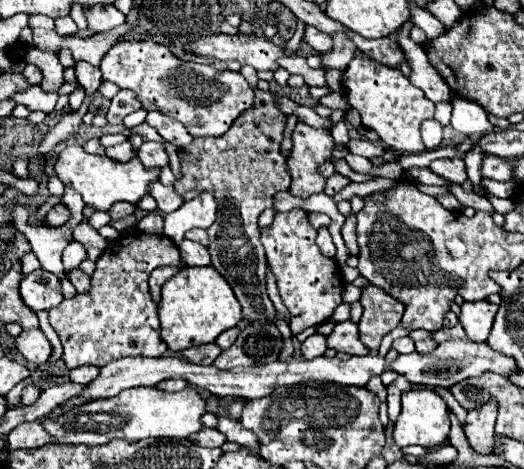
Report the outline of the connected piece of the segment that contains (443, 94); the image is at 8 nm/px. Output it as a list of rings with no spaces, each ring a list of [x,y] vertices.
[[[406,22],[398,32],[396,38],[400,42],[400,48],[406,56],[406,62],[410,66],[410,76],[408,80],[418,86],[434,104],[436,102],[444,102],[444,100],[452,100],[454,94],[450,90],[450,86],[446,86],[446,82],[442,80],[442,76],[436,72],[436,68],[430,64],[426,52],[422,46],[414,44],[408,36],[412,28],[412,22]]]

